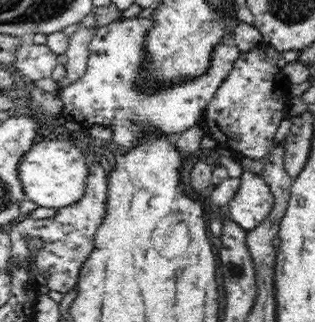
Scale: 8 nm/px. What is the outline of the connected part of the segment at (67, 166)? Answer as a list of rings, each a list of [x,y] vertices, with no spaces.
[[[61,136],[39,138],[21,159],[17,165],[17,174],[25,197],[37,207],[61,209],[71,203],[75,203],[79,197],[83,197],[87,177],[87,164],[85,156],[89,154],[82,144],[73,138]]]

